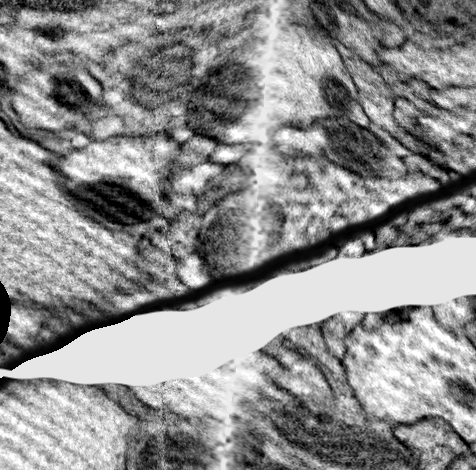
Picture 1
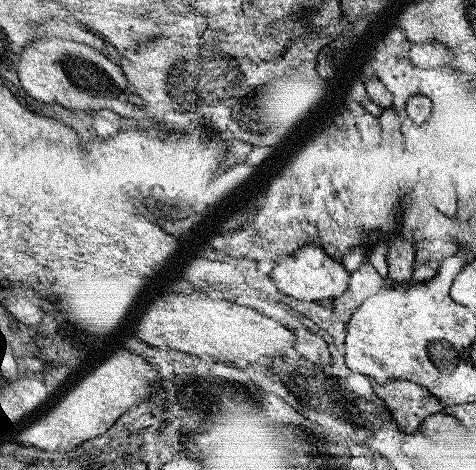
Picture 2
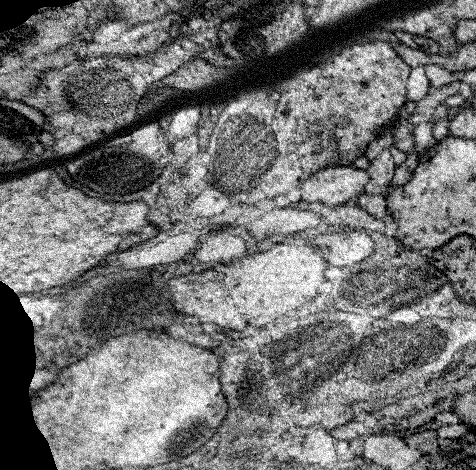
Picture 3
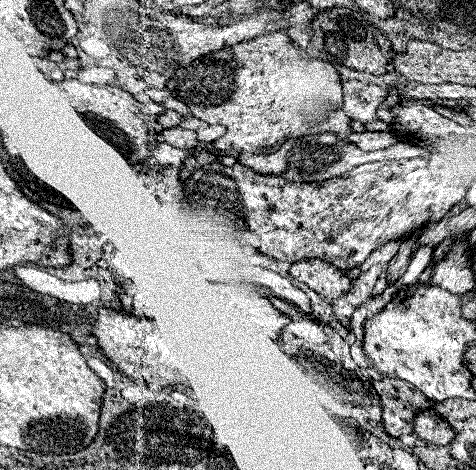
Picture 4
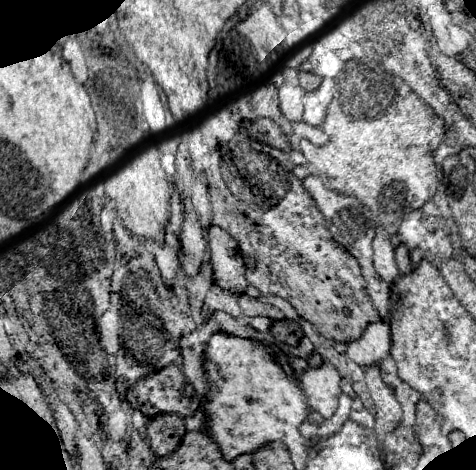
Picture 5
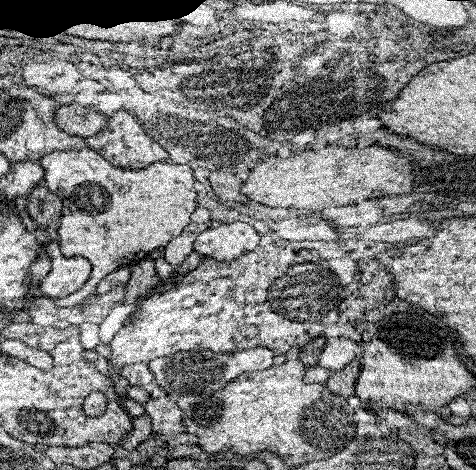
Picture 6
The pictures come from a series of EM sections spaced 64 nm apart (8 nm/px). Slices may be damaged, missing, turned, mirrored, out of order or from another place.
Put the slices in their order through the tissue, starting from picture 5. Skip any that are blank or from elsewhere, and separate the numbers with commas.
5, 4, 3, 1, 6, 2

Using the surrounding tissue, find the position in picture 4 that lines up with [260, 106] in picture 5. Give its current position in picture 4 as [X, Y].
[169, 159]

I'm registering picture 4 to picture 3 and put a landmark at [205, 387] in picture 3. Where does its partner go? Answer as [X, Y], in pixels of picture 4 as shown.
[88, 407]

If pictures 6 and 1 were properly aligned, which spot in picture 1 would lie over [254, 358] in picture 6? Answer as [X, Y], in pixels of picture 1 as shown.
[299, 144]

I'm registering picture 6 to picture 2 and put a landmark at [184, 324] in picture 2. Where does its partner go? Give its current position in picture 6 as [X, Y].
[332, 176]

